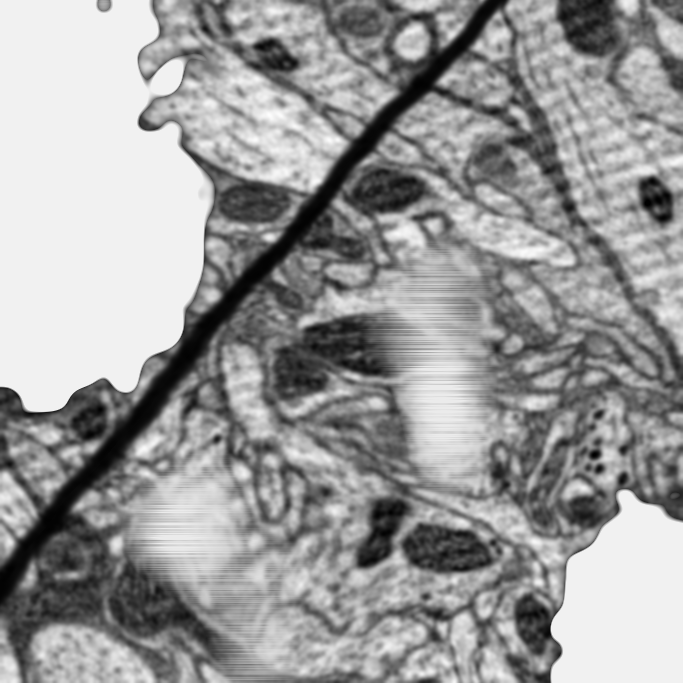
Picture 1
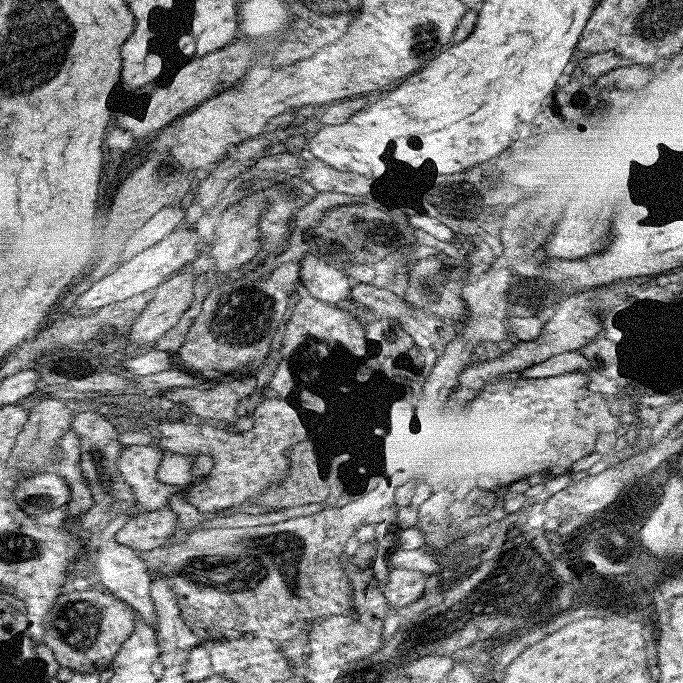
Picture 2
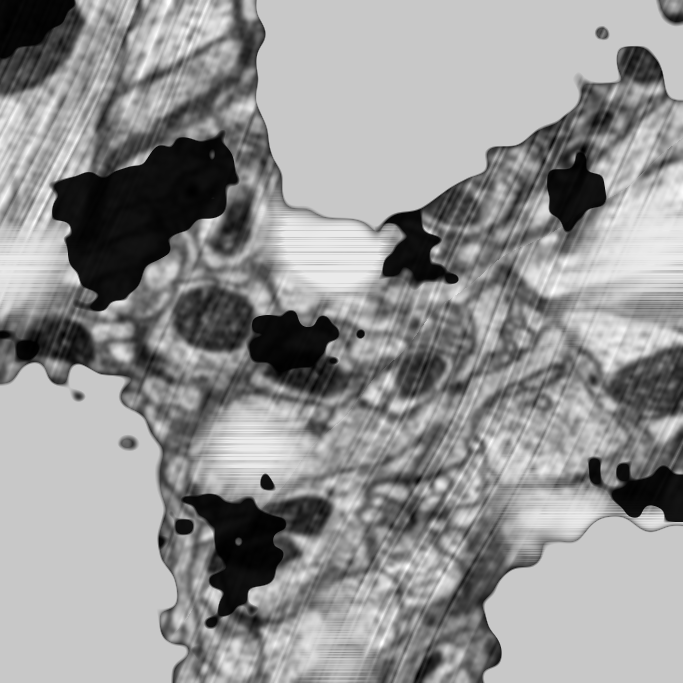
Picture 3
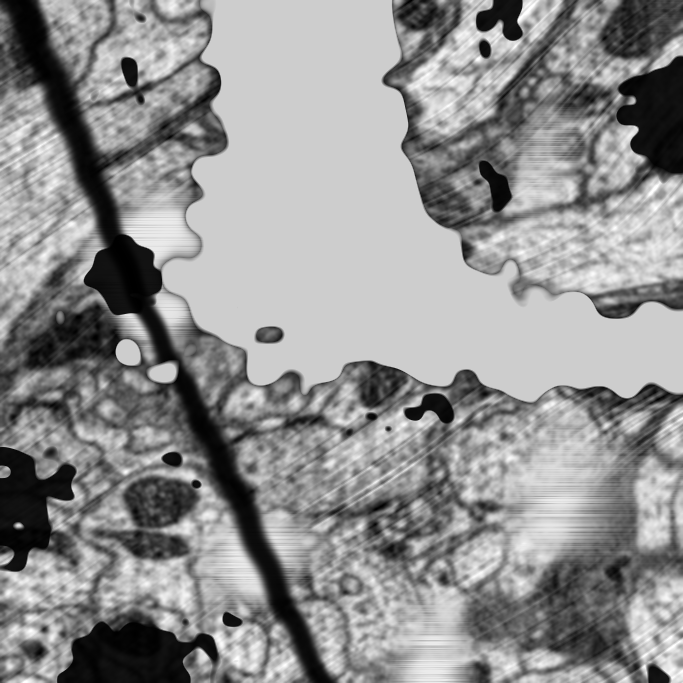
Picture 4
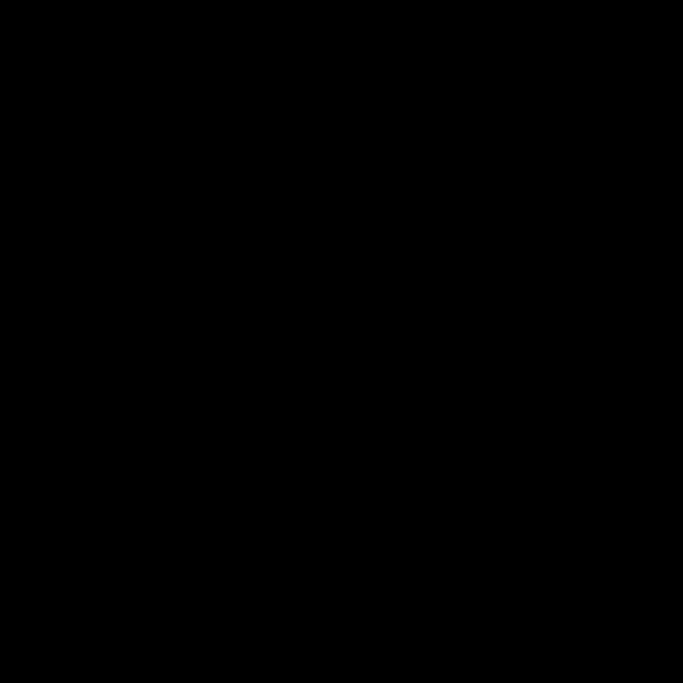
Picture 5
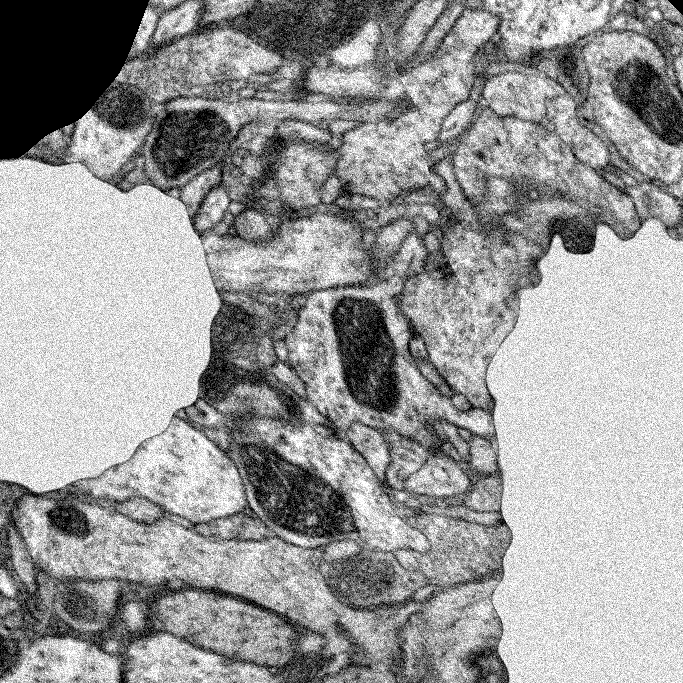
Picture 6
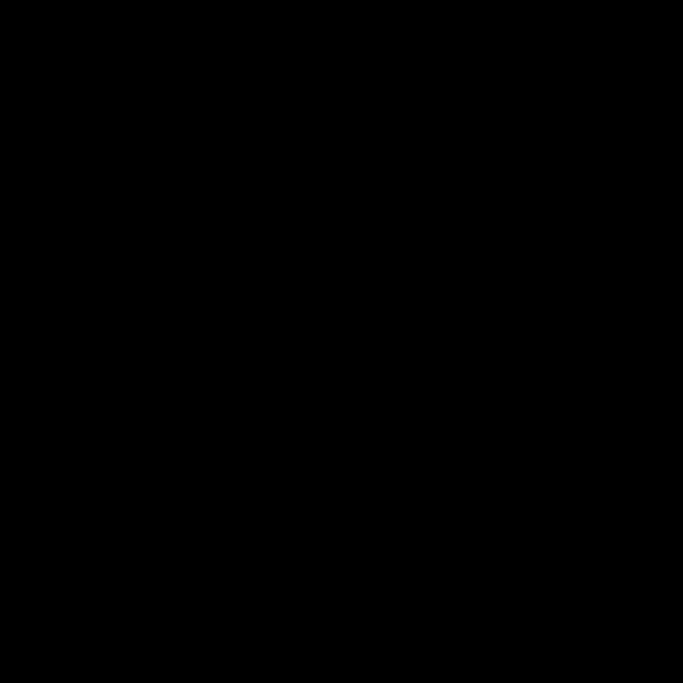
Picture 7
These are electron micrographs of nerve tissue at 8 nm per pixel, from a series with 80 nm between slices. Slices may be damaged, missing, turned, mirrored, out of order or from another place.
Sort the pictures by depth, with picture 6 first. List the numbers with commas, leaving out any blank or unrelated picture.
6, 1, 2, 3, 4

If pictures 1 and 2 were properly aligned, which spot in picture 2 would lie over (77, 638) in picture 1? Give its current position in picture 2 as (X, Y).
(605, 627)

